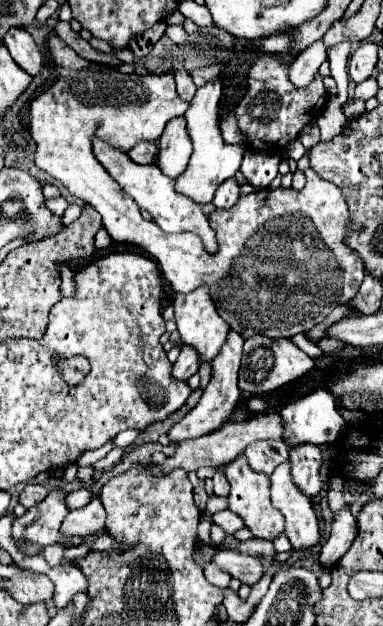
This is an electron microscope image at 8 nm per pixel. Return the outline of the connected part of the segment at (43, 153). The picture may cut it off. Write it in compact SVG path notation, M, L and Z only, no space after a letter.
M54 34L48 36L48 52L56 66L56 82L30 102L30 134L38 144L34 158L36 166L60 180L70 190L70 194L94 206L100 212L102 224L106 226L114 242L144 248L158 262L164 278L172 284L174 292L186 294L200 284L208 284L220 316L230 324L230 328L246 338L256 334L266 334L270 338L290 338L298 332L306 332L324 322L324 318L334 310L336 304L346 304L356 296L364 278L364 264L360 256L356 256L356 252L352 252L352 248L344 244L344 232L352 228L352 222L348 220L348 206L340 194L340 188L336 188L332 182L322 180L314 170L306 170L306 186L302 190L280 186L262 188L258 192L240 196L236 208L216 208L208 214L208 222L216 232L218 250L214 254L204 252L204 244L198 236L192 236L190 232L168 234L156 222L144 220L138 204L130 200L130 196L116 184L116 180L112 180L92 154L94 136L106 140L122 152L128 152L140 140L156 142L164 132L164 126L172 118L182 116L188 108L188 104L176 94L174 74L124 74L118 68L108 68L106 64L96 64L80 58Z

